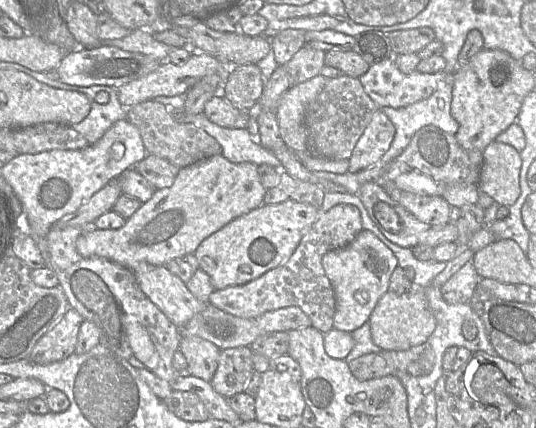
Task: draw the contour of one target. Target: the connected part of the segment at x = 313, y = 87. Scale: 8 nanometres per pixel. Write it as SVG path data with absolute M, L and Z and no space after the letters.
M319 74L305 82L291 86L280 98L275 113L283 141L307 169L312 172L327 171L336 174L344 174L348 172L349 160L332 160L317 157L312 155L307 147L307 132L304 124L305 114L309 105L324 88L326 81L327 78Z

